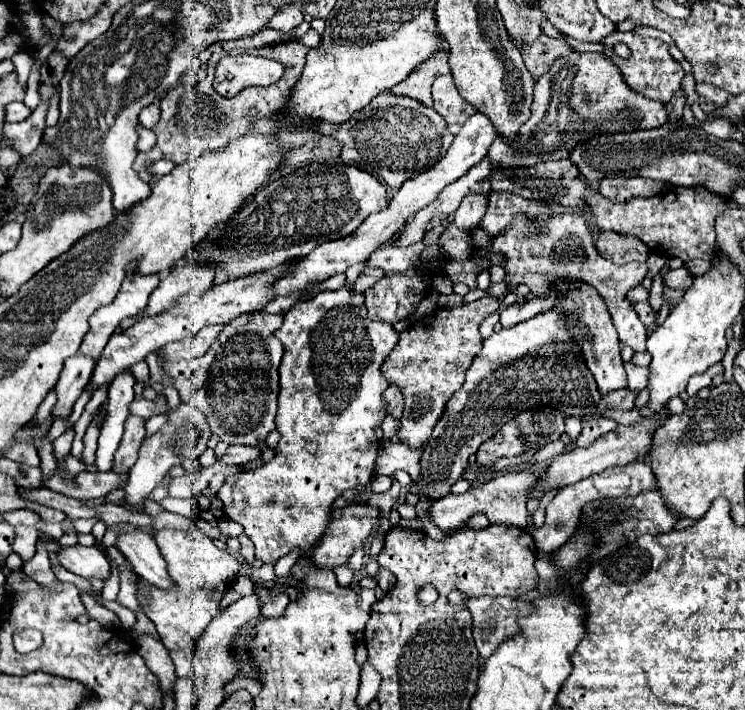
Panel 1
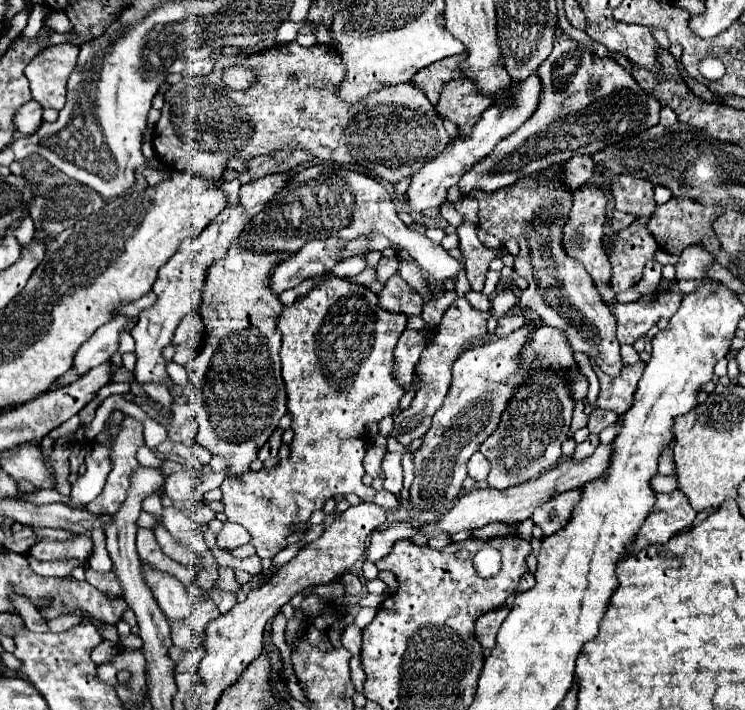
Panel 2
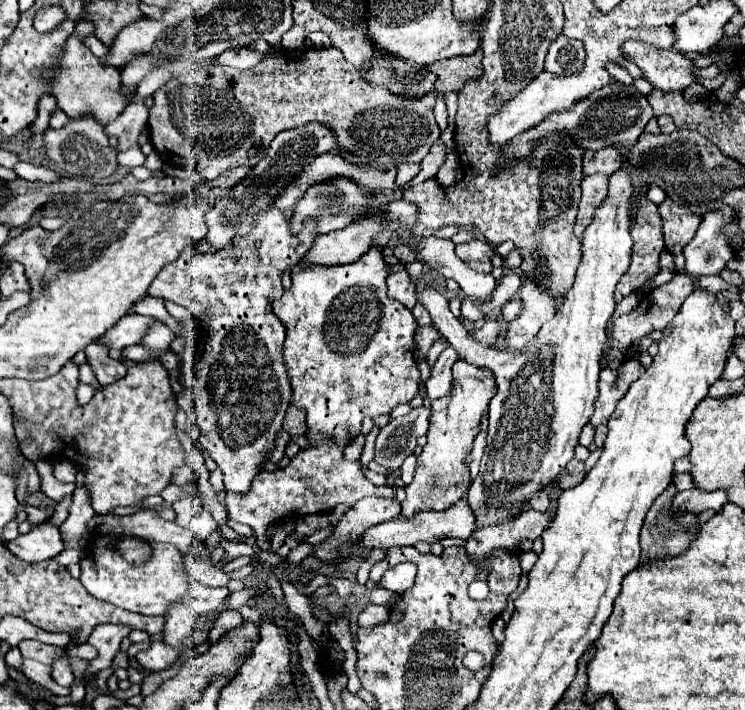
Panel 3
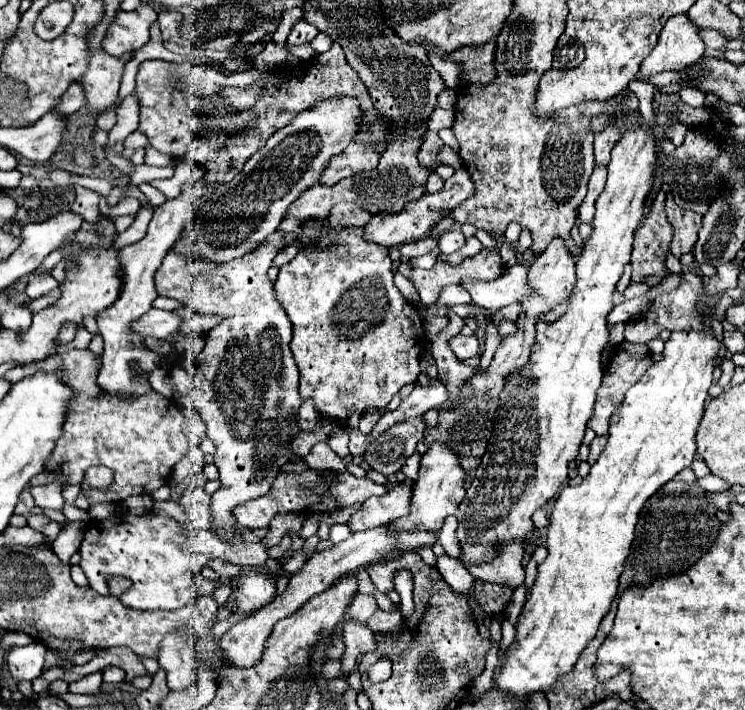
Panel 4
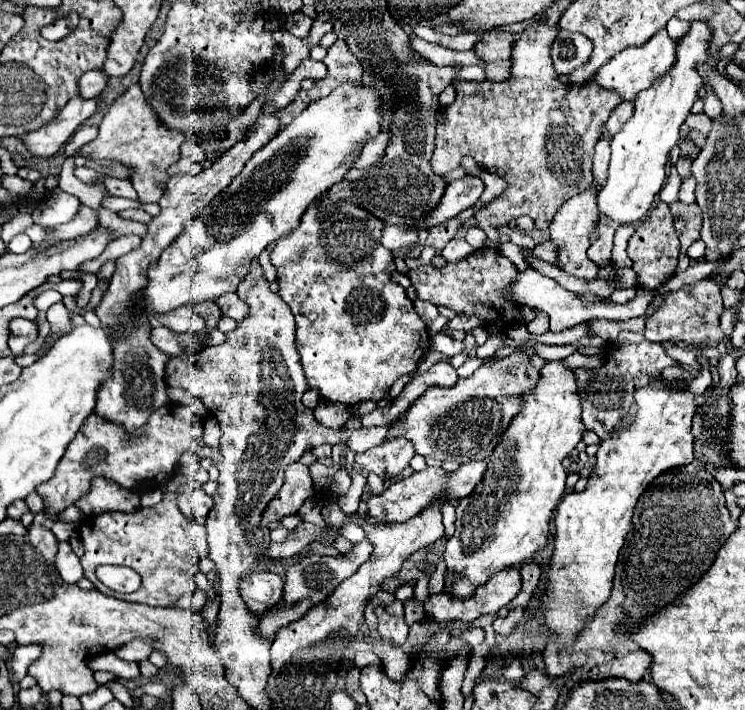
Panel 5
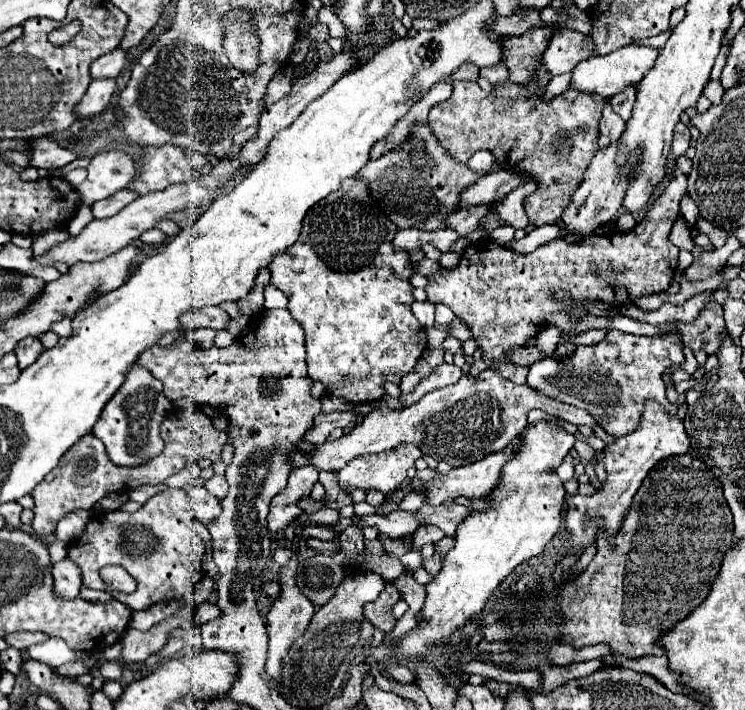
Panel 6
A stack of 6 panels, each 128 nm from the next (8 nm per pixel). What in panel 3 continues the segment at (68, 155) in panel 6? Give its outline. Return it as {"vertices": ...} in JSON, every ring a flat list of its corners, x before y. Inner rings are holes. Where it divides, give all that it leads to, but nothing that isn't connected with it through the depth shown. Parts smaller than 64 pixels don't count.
{"vertices":[[280,48,250,70,218,64,170,80,154,92,148,128,150,142,162,160,170,160,174,154,174,162,188,162,208,180,236,166,254,166,266,156,278,132,310,122,332,128,338,140,336,152,348,162,388,170,400,164,420,164,440,138,432,114,434,102,432,92,420,98,402,98,382,86,370,86,336,48,296,52]]}

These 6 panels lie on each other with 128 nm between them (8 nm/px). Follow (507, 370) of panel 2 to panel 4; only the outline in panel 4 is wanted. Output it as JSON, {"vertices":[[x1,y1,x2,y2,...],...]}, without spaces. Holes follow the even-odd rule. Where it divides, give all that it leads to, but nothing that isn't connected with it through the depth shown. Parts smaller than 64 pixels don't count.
{"vertices":[[454,312,448,314,447,317,449,319,448,325,430,340,430,350,432,350,432,356,436,360,438,374,450,392,450,398,441,405,444,409,452,405,454,399,464,388,466,380,474,374,472,366,466,366,464,362,460,362,448,345,449,340,460,333,465,320],[440,440,433,442,422,454,418,478,412,484,410,514,392,522,390,528,393,531,434,530,434,532,438,532,442,528,446,516,454,514,456,508,460,506,464,492,466,492,466,488,464,488,466,480,468,480,468,476,466,476,466,470,460,466,460,456,456,456,456,452,448,444,444,444]]}

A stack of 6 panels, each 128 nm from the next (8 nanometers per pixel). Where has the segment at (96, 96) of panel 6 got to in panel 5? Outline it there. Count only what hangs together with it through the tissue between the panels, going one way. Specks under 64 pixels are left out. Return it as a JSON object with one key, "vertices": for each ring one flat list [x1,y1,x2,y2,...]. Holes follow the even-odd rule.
{"vertices":[[72,98,60,110,60,114,56,114,54,120,44,124,44,128,40,128,36,132,20,134,16,138,26,146,26,150,32,156,50,158,66,144,66,140,78,130,78,126,94,114,94,110,96,110,96,100,94,98,92,100]]}

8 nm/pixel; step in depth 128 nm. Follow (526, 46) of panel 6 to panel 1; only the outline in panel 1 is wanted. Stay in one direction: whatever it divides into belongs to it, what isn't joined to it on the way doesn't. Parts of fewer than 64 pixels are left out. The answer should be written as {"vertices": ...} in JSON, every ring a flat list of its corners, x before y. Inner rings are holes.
{"vertices":[[436,52,436,56,432,56,432,60,424,60,424,64,420,64,420,68,416,68,416,72,410,72,408,80,402,80,400,84,396,84,396,88,390,88,392,94,396,96,408,96,414,100,420,100,426,106,432,106,432,82,442,76,442,74,450,74,448,68,448,54,446,52]]}

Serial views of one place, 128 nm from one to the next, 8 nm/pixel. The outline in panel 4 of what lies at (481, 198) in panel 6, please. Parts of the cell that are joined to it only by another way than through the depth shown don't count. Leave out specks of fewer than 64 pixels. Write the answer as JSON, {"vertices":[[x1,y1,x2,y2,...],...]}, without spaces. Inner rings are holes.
{"vertices":[[458,168,456,174,446,180,442,192,438,192,438,194,424,194,422,198,408,202,406,208,402,208,402,212,398,212,398,214,380,212,380,214,372,216,372,220,362,228,364,230,364,238,368,242,382,244,382,246,388,246,388,248,390,246,402,246,406,242,416,242,428,230,432,230,432,222,436,224,446,212,450,212,454,206,458,206,462,200,470,198,472,194,474,194,474,184,470,180,470,174,464,168]]}

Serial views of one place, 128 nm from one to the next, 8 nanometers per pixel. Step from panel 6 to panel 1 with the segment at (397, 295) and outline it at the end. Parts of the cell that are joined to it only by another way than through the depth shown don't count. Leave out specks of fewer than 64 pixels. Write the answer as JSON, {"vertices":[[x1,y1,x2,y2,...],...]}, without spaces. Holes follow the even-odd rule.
{"vertices":[[338,288,334,292,320,292,318,296,314,296,312,300,306,302,296,302,290,312,284,314,284,324,282,328,276,332,276,336,280,338,282,346,284,346,284,356,282,356,282,364,278,368,280,372,280,394,278,394,278,414,276,414,276,430,280,432,280,442,274,448,274,460,266,462,264,466,256,468,256,470,248,470,248,472,238,472,230,478,226,478,224,486,218,490,218,498,224,504,224,514,242,524,244,526,244,534,252,540,254,544,254,556,256,560,260,560,262,564,276,564,276,560,280,560,282,556,290,554,292,550,300,550,300,558,308,560,312,558,312,546,316,546,320,542,320,538,326,532,326,526,330,522,330,512,332,512,332,504,338,496,342,496,346,490,354,490,356,486,368,486,372,476,374,476,374,460,378,454,378,438,374,434,374,428,382,424,384,420,384,400,382,400,382,392,388,388,386,378,380,372,380,364,384,362,384,358,392,352,392,348,398,342,398,332,386,324,386,322,378,322,378,320,368,320,366,316,366,308,364,304,364,296,362,294,350,294,348,288]]}

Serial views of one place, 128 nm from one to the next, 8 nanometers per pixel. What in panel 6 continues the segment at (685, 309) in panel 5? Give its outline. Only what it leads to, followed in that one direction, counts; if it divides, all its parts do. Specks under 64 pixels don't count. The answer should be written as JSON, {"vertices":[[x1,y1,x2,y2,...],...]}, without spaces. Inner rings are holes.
{"vertices":[[708,300,700,310,694,322,676,322,672,330,680,336,680,340,694,352,706,350,706,354,714,354,720,348,720,336,724,336,724,318,722,306,714,300]]}

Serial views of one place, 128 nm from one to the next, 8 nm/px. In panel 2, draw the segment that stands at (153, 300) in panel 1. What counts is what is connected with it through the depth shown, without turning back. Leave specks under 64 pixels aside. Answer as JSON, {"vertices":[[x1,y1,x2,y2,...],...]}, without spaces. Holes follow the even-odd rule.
{"vertices":[[270,174,270,176,258,178,258,180,254,180,250,184,244,184,240,188,240,194,238,194,240,202,236,206,228,204,220,212,220,216,216,216,216,220,212,220,212,224,208,224,208,228,200,236,184,242,180,246,180,250,160,268,158,278,156,278,156,282,152,286,152,292,156,294,158,300,156,300,156,304,152,308,146,308,144,312,140,312,138,324,132,330,132,336,136,340,136,350,134,350,134,354,136,354,136,372,134,374,136,374,140,384,142,382,160,382,160,384,164,384,168,374,166,374,166,360,160,356,160,352,162,352,162,348,166,344,170,344,170,340,174,336,174,330,178,328,180,320,188,312,192,312,192,310,196,310,200,306,202,290,204,290,204,276,206,276,208,268,216,260,226,256,228,248,234,244,234,240,244,230,248,220,254,214,262,212,264,206,268,204,268,200,282,190,282,186,286,184,286,176,288,174]]}

